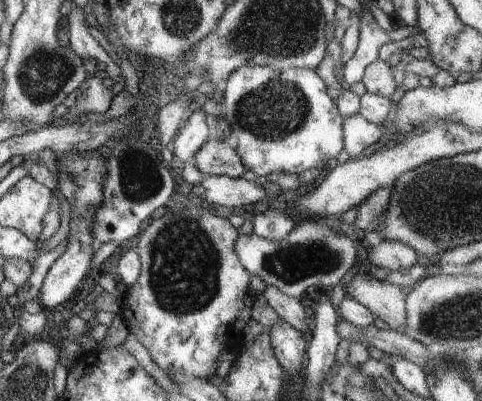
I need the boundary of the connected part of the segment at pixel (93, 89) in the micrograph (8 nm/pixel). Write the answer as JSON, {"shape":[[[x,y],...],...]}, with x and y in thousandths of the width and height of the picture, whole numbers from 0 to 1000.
{"shape":[[[216,192],[176,195],[172,207],[156,227],[158,252],[143,279],[122,297],[154,297],[170,284],[185,282],[218,282],[232,259],[234,234],[230,229],[228,202],[220,202]]]}

